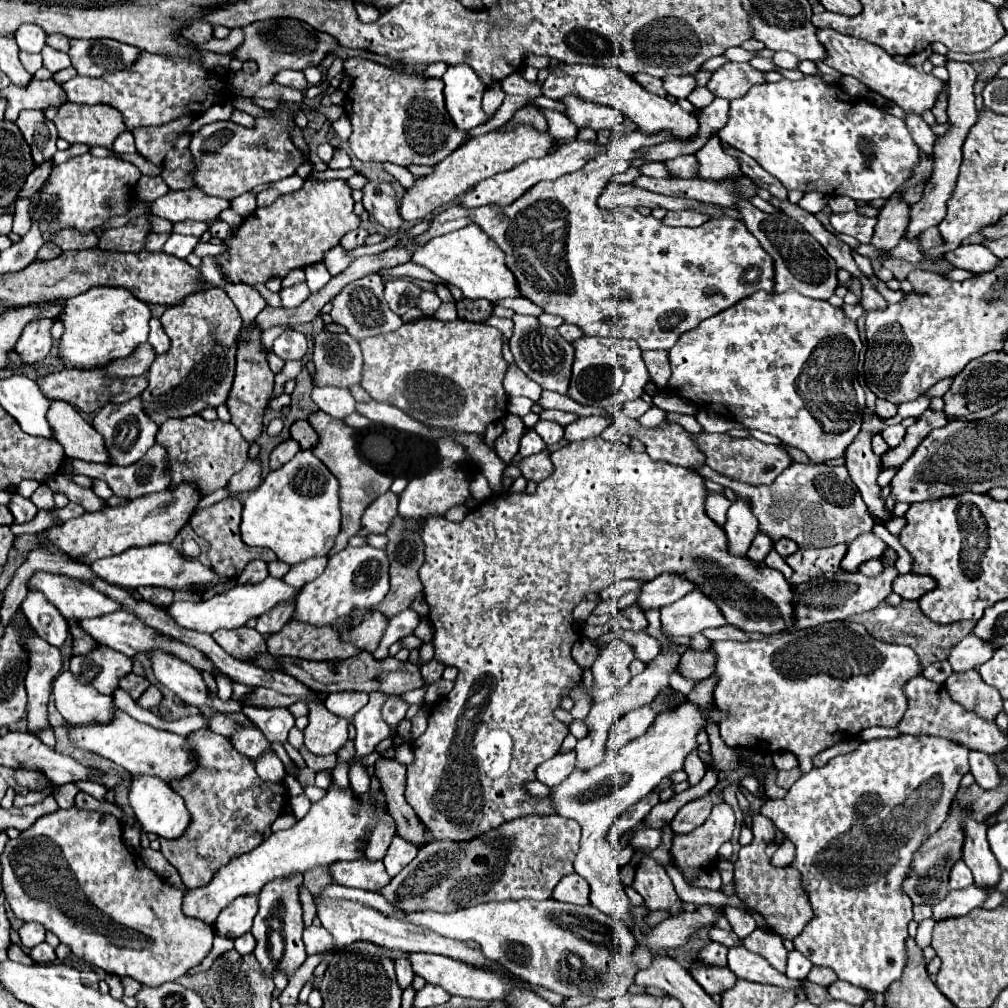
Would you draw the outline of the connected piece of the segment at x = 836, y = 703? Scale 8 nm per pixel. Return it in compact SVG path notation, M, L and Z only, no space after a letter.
M834 621L834 623L824 623L818 627L810 627L810 629L800 629L800 631L792 631L792 633L778 633L778 635L768 635L762 637L758 641L714 641L712 643L712 651L714 651L714 673L710 677L716 679L716 687L714 687L714 703L716 707L726 715L722 719L722 741L736 749L736 747L764 747L770 753L776 751L790 751L798 757L800 763L800 771L802 775L808 773L812 769L812 757L840 741L846 739L854 739L862 729L872 727L872 725L882 725L882 727L896 727L898 721L902 719L904 711L906 711L906 695L902 693L902 687L908 679L916 677L920 673L920 665L916 659L916 653L906 647L906 645L890 645L890 643L882 643L876 641L872 635L868 635L868 631L864 629L864 625L860 623L850 623L850 621Z

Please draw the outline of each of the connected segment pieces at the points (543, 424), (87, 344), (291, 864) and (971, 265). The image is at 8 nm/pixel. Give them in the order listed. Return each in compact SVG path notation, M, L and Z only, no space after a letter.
M538 421L534 431L546 441L546 445L554 445L564 437L564 427L560 427L556 421Z
M92 287L66 301L60 315L66 331L60 339L60 357L64 367L92 369L112 359L128 357L136 345L148 339L150 307L122 287Z
M328 769L328 773L330 787L326 795L320 801L312 803L304 819L300 819L292 829L272 833L268 839L264 839L264 843L260 843L252 851L234 857L228 865L220 867L220 871L214 873L208 885L188 889L184 893L184 915L196 917L204 923L214 923L216 915L234 899L238 899L240 895L258 895L262 887L274 879L292 877L318 865L330 865L336 861L352 861L364 857L364 849L378 821L386 819L396 829L396 821L392 819L390 811L378 805L376 793L370 795L370 791L366 791L364 795L354 795L350 787L342 789L332 781L332 769Z
M960 245L954 251L944 253L944 261L948 261L956 269L966 269L972 273L990 271L990 267L996 267L1000 263L1000 259L982 245Z

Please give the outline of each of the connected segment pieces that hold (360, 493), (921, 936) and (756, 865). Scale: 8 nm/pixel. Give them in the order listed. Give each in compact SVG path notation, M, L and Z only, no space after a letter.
M314 411L308 417L308 423L314 427L314 431L318 433L318 445L312 447L310 451L320 457L320 461L332 471L332 475L336 475L336 479L340 481L340 507L342 507L342 529L336 537L336 545L332 547L332 551L328 553L328 557L336 555L338 551L342 551L348 545L348 539L352 535L356 535L360 531L360 517L364 513L364 509L376 501L380 495L384 495L390 485L392 485L392 477L378 473L370 463L366 463L360 453L358 453L358 441L356 441L356 429L346 425L342 419L334 419L324 411Z
M928 917L924 919L920 925L918 925L918 933L916 933L916 943L920 947L928 947L930 945L930 939L932 939L932 929L934 929L934 919Z
M754 815L752 817L752 831L754 841L746 847L742 847L738 853L738 859L734 863L734 883L738 889L738 897L752 909L760 911L766 919L766 925L770 931L774 931L780 937L794 939L796 933L804 929L804 923L812 917L812 909L808 903L808 897L804 895L804 889L800 887L800 875L796 875L796 869L790 866L772 867L766 854L766 845L776 839L778 829L766 815Z

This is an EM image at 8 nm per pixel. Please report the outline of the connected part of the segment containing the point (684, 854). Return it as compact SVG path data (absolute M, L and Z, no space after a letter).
M720 803L712 809L710 817L706 819L704 825L696 827L694 831L690 831L688 835L674 835L674 841L672 841L672 849L670 849L670 855L676 863L676 867L684 873L684 877L688 881L696 881L698 875L702 871L708 871L712 867L712 861L718 859L718 849L732 839L732 831L734 831L734 811L728 803Z

